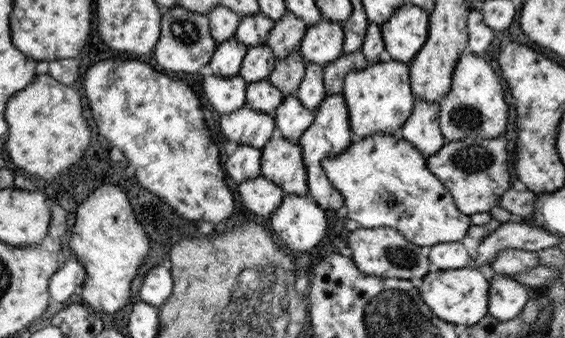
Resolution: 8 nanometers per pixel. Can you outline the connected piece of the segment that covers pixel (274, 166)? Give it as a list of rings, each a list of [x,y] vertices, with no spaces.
[[[277,131],[260,150],[260,175],[275,183],[284,194],[303,197],[308,193],[300,147],[294,142],[287,141],[285,137],[281,137]]]

